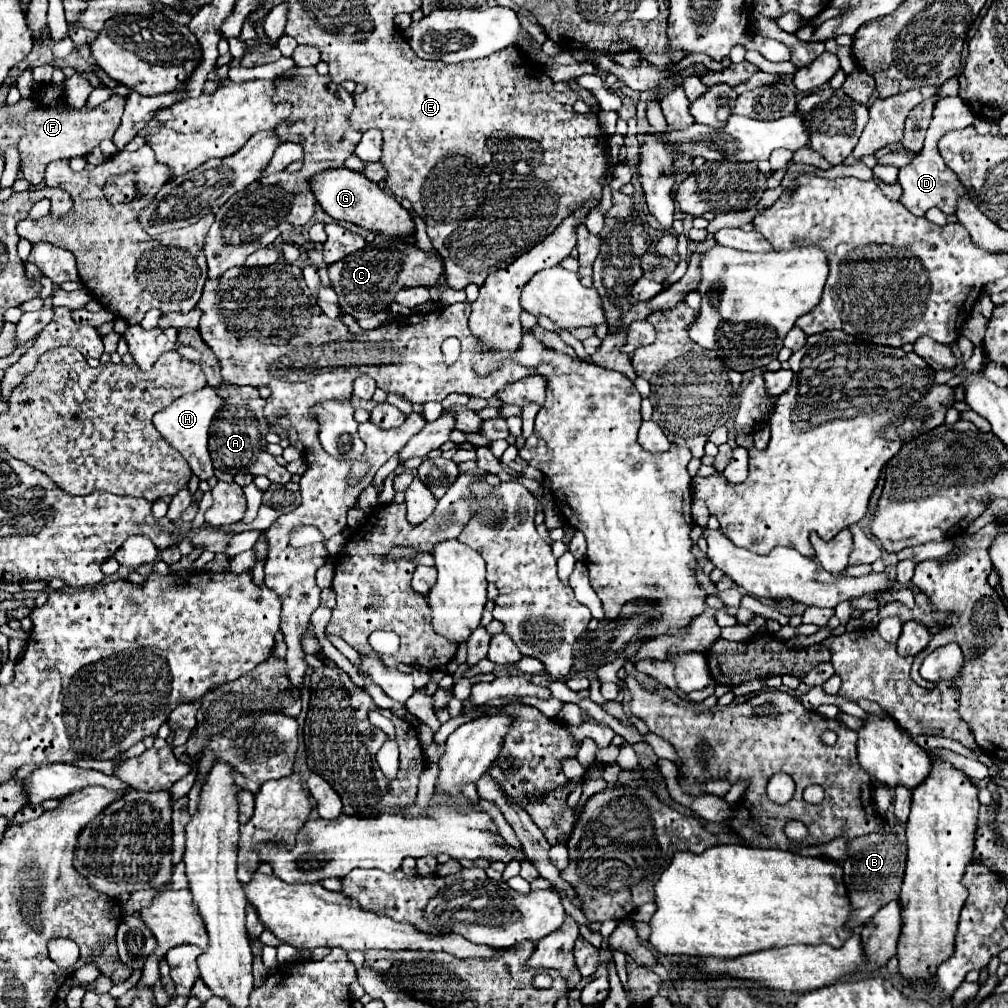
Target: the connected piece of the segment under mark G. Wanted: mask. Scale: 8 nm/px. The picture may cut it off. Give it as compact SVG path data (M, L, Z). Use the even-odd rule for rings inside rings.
M347 168L327 170L323 174L317 174L311 180L311 186L315 190L317 202L321 208L335 220L347 220L361 228L367 228L369 232L383 234L383 236L397 236L405 242L415 244L415 222L411 212L407 212L391 194L381 190L375 182L367 180L359 172L351 172Z

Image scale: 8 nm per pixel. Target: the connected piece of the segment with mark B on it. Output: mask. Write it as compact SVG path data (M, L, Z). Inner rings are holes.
M879 830L867 836L859 836L855 840L847 840L847 856L843 860L843 868L845 868L847 892L853 904L853 916L849 920L849 928L863 926L877 914L879 908L899 898L905 862L907 862L907 846L895 832Z

